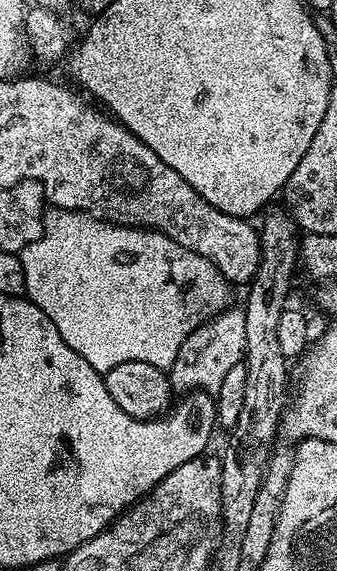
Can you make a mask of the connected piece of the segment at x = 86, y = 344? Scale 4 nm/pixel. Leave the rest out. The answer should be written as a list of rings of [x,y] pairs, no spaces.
[[[50,211],[45,218],[43,234],[38,240],[31,242],[31,246],[27,246],[19,255],[25,275],[25,296],[37,304],[39,310],[43,310],[47,318],[51,318],[51,322],[55,322],[55,330],[59,330],[63,342],[67,342],[67,346],[71,346],[71,350],[75,350],[79,358],[85,359],[90,366],[95,366],[95,370],[102,374],[109,372],[115,366],[120,366],[122,362],[151,362],[151,366],[169,369],[175,362],[175,354],[179,354],[179,346],[187,342],[190,334],[200,324],[205,324],[224,312],[231,304],[230,281],[225,279],[225,275],[210,260],[195,254],[195,250],[187,250],[179,246],[179,242],[167,238],[161,232],[144,228],[126,228],[124,224],[111,224],[107,220],[97,220],[85,212]]]

